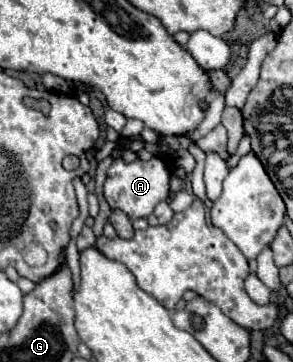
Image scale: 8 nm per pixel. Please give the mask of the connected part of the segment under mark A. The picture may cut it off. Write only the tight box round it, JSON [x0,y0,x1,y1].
[103,156,171,220]

